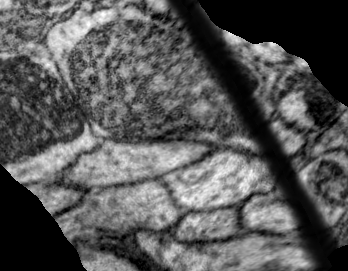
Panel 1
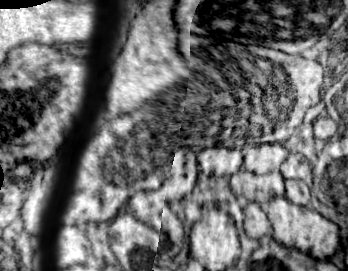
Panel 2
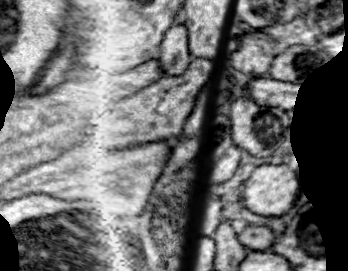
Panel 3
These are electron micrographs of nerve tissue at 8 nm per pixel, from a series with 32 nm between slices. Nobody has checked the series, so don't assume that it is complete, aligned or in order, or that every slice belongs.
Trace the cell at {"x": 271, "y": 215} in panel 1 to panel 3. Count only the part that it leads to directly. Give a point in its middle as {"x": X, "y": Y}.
{"x": 175, "y": 48}

